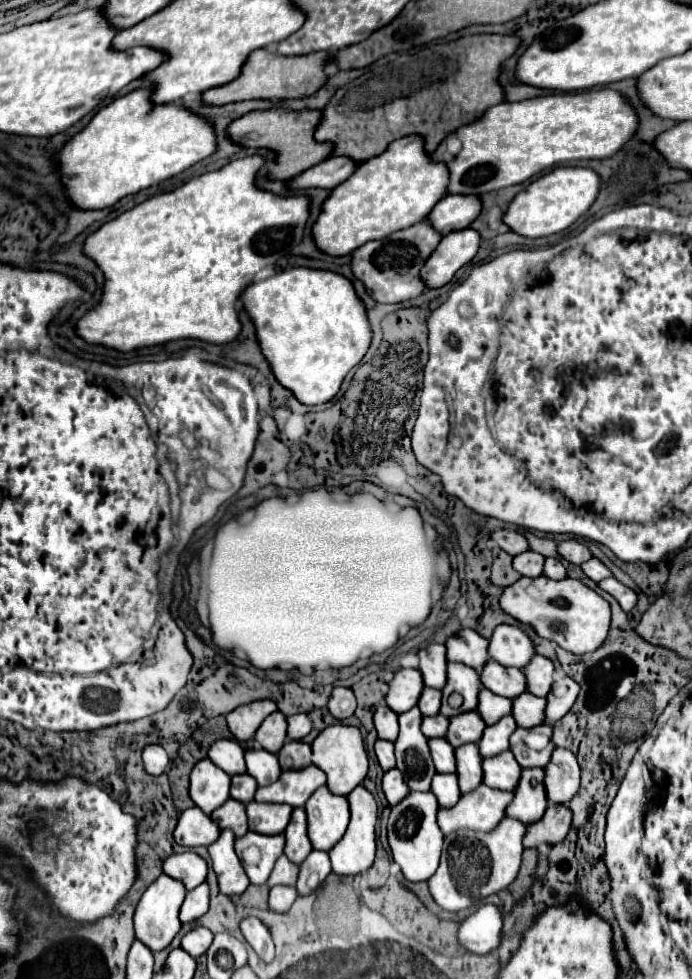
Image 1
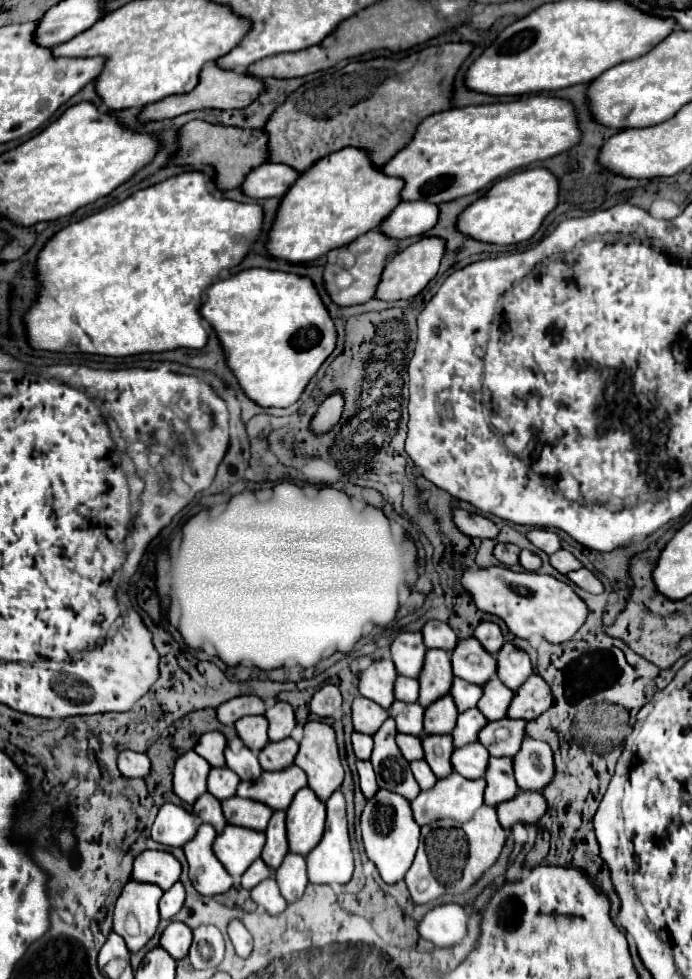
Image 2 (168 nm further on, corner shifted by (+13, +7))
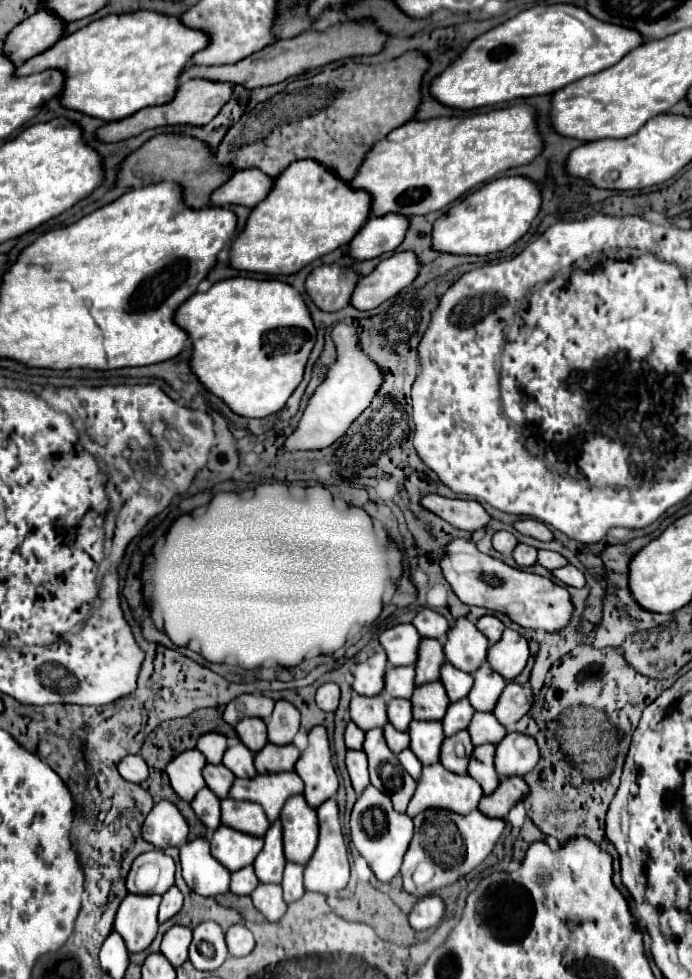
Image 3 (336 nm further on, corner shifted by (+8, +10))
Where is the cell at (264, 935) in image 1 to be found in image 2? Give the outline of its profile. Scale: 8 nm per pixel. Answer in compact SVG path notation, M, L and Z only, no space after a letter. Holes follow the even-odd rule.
M240 920L230 922L228 936L230 936L230 940L234 944L234 950L236 950L236 954L240 958L250 956L250 952L252 952L252 936L250 936L250 932L246 930L246 926Z

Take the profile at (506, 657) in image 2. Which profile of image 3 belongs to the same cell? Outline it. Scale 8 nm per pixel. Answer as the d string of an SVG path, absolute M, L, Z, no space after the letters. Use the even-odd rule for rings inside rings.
M505 629L499 643L489 647L489 665L507 681L513 681L527 665L529 645L525 637L521 637L513 629Z

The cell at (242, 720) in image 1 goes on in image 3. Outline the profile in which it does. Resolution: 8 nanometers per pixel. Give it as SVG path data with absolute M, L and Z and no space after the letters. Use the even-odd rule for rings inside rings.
M239 695L237 699L233 699L225 711L223 711L223 719L229 725L237 725L241 719L245 717L261 717L261 719L269 719L271 711L273 711L275 701L263 695Z

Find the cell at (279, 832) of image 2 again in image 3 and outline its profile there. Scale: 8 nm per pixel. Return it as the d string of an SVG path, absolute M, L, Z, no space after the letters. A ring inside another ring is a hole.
M275 821L265 833L265 847L257 855L253 867L259 875L261 883L281 883L281 875L285 869L285 853L283 853L283 829L281 821Z

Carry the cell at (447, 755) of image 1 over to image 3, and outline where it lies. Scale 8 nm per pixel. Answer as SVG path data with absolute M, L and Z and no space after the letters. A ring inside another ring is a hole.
M387 723L383 729L385 729L385 741L389 743L389 749L393 753L399 753L399 751L409 749L409 735L407 733L393 729L391 723Z

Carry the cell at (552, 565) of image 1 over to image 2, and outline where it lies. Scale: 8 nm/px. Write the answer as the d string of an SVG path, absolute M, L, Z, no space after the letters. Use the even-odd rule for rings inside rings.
M522 550L520 552L520 566L522 568L526 568L526 570L538 570L540 568L540 558L534 554L534 552L530 552L530 550Z

